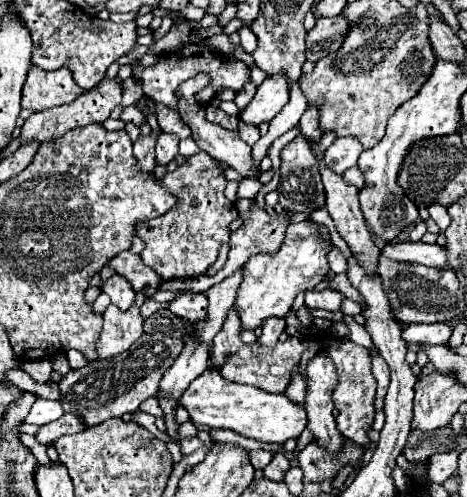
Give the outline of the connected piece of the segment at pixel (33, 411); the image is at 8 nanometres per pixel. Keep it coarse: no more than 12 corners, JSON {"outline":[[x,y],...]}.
{"outline":[[38,398],[26,422],[48,424],[64,414],[58,400]]}

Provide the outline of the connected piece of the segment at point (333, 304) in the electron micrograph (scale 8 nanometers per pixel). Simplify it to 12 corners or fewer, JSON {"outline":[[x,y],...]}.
{"outline":[[326,288],[306,292],[308,308],[340,312],[342,294]]}

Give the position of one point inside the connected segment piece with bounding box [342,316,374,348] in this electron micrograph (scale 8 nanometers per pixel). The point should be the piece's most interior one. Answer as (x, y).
(356, 333)

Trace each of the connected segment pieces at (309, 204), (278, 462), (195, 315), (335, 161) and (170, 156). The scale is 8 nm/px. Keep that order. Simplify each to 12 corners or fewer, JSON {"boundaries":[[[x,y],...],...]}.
{"boundaries":[[[302,134],[284,146],[280,206],[322,208],[320,164]],[[276,452],[264,468],[270,480],[282,480],[290,462]],[[178,294],[168,302],[190,322],[206,318],[206,294]],[[354,136],[336,138],[324,164],[342,174],[356,164],[362,146]],[[160,134],[156,166],[168,166],[178,154],[178,136]]]}

